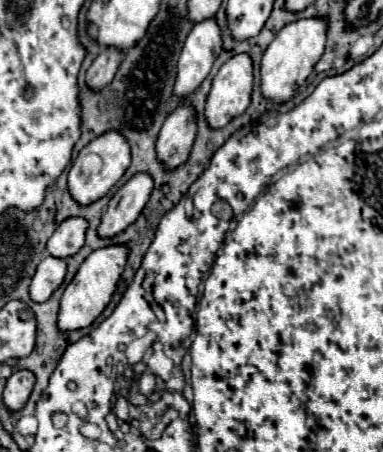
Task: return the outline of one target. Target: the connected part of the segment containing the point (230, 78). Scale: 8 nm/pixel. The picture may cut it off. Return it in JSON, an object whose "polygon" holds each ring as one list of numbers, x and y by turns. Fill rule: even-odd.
{"polygon":[[236,55,226,61,216,77,206,99,206,121,212,129,228,125,234,117,242,115,250,105,252,93,252,59,248,55]]}

